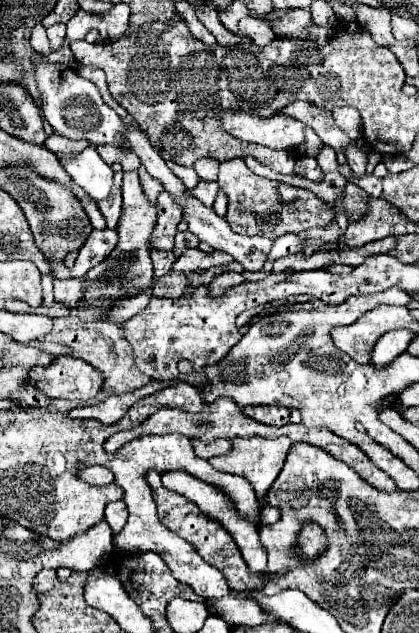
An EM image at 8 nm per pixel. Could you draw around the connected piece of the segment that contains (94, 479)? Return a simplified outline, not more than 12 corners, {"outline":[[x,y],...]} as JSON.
{"outline":[[97,464],[79,468],[77,476],[91,484],[111,484],[113,474]]}

